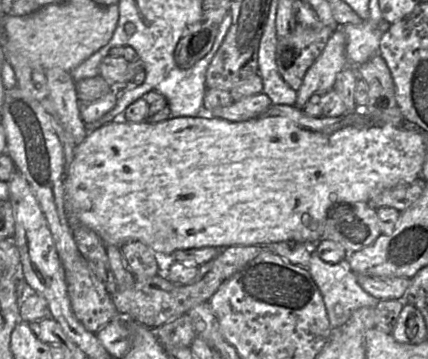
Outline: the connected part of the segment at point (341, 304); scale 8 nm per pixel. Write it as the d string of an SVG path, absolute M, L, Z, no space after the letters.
M312 250L307 267L323 296L333 330L345 324L355 310L374 306L376 299L360 286L346 261L325 262Z

